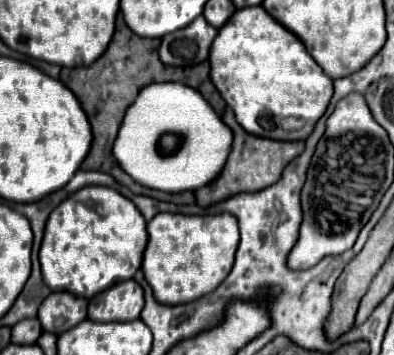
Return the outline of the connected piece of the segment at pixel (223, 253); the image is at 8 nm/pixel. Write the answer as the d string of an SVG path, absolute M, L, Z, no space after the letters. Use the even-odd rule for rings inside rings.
M158 213L148 223L148 235L150 239L142 261L144 277L154 289L154 297L168 305L188 303L214 291L232 269L240 241L238 221L230 213Z

